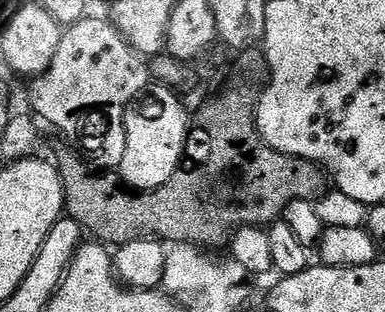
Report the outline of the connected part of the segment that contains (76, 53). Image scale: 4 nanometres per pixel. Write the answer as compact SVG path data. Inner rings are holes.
M86 16L63 30L59 51L57 56L53 56L47 73L38 75L32 81L35 83L31 86L31 106L40 119L43 117L49 125L56 126L65 137L75 138L74 145L84 155L91 154L90 161L96 167L117 168L125 157L125 108L152 81L147 64L148 59L123 38L110 20Z

